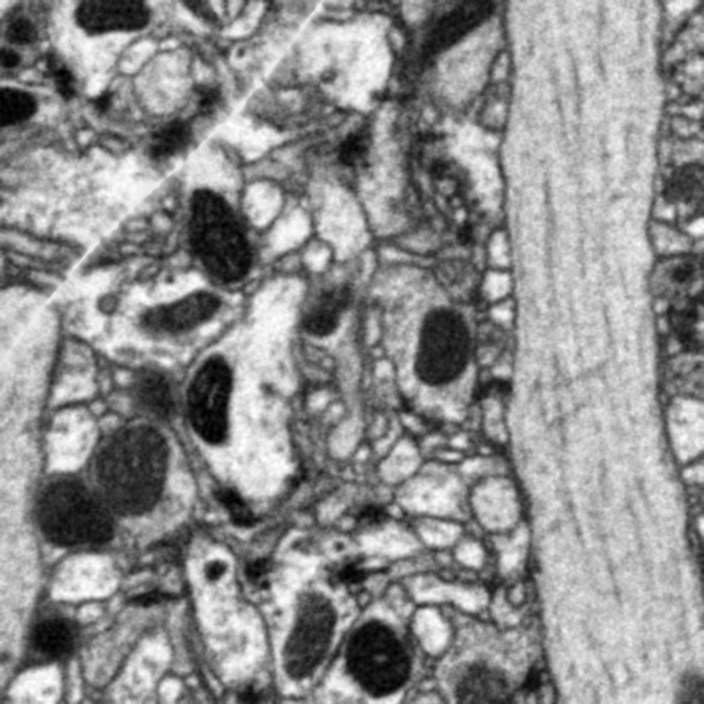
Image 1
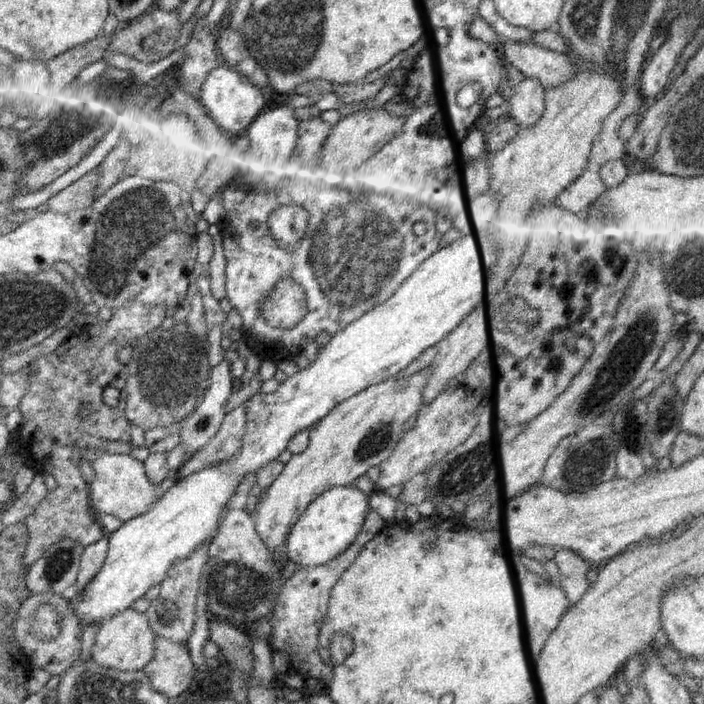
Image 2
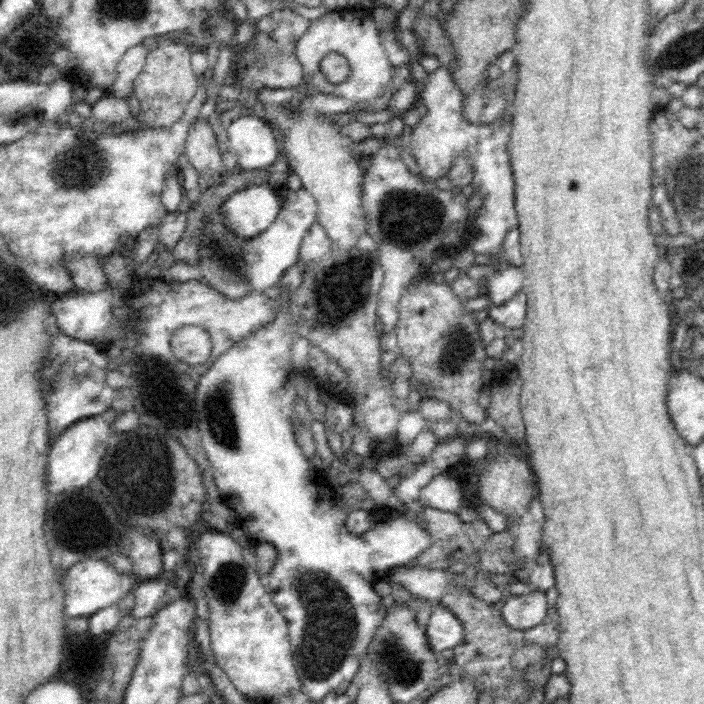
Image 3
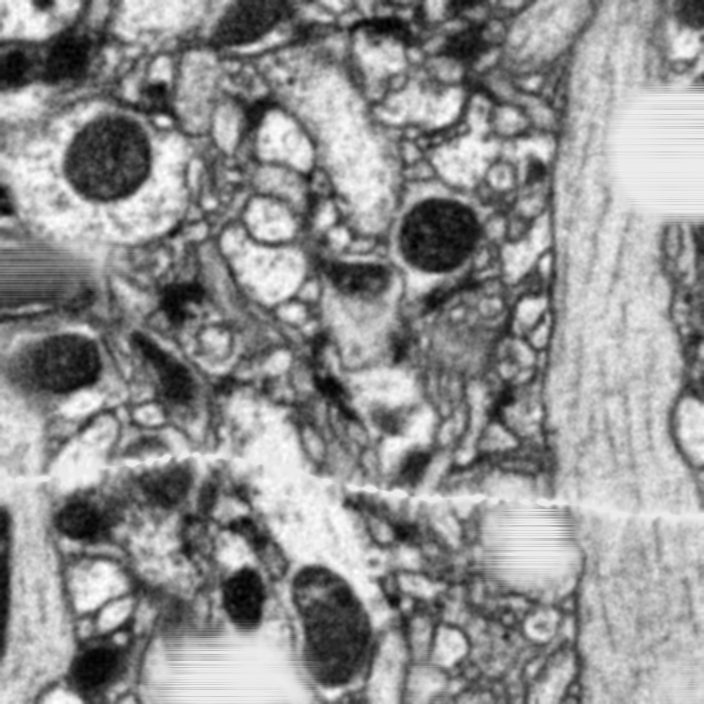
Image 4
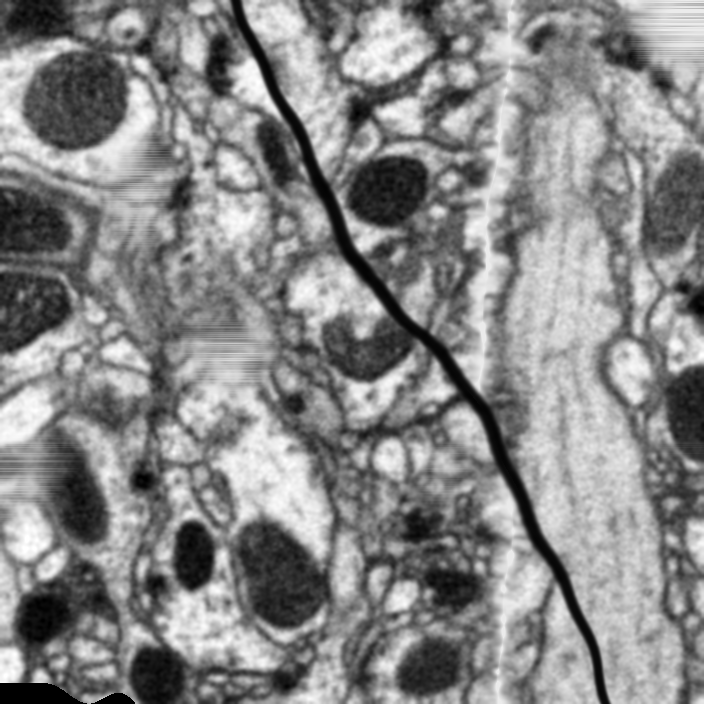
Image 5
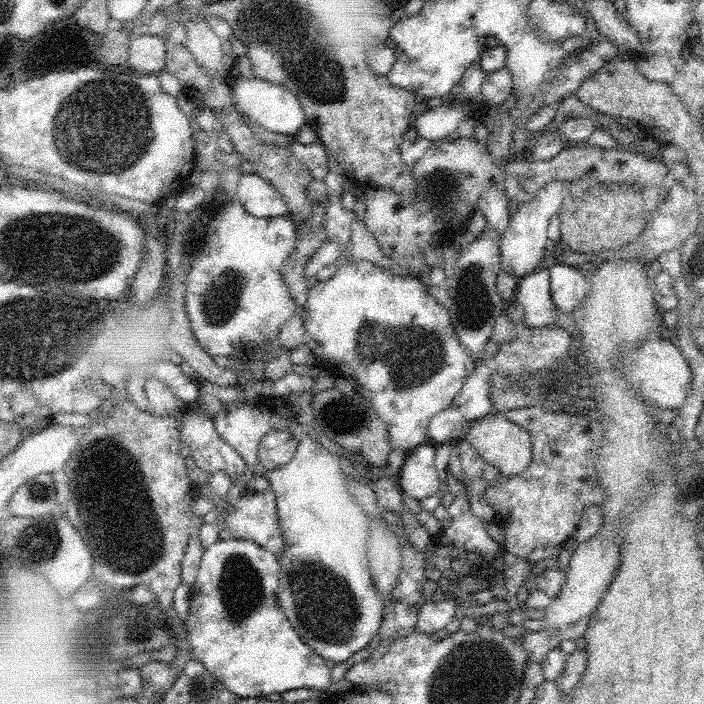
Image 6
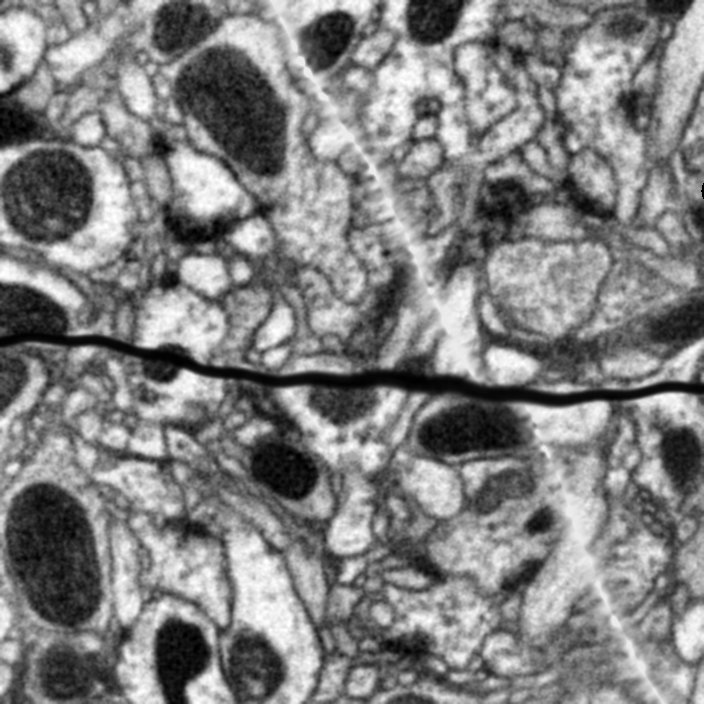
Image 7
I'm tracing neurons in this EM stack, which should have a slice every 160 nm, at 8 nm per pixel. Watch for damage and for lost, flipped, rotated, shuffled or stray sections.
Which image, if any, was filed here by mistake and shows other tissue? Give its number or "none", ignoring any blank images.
2

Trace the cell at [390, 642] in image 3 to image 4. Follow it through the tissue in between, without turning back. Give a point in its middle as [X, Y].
[424, 683]

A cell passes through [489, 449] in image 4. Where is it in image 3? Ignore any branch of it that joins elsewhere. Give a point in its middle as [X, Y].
[442, 341]

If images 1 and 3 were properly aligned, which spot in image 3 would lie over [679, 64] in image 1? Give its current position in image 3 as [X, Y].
[678, 56]

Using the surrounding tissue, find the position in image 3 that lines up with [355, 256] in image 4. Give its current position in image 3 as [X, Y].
[331, 244]

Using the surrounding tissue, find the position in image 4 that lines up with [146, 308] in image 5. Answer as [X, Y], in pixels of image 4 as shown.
[181, 364]

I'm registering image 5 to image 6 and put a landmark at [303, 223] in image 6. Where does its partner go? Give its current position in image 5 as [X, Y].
[282, 197]

